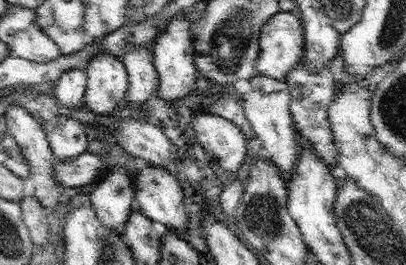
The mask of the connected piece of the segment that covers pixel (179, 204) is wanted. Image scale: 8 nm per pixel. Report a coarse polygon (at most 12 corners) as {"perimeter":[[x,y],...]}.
{"perimeter":[[142,162],[134,202],[159,229],[186,237],[178,176]]}

